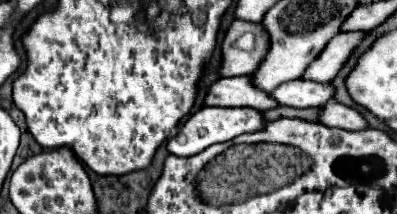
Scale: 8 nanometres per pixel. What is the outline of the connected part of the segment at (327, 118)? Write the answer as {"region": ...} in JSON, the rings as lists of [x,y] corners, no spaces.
{"region":[[[334,100],[324,106],[320,122],[326,126],[344,128],[344,130],[366,130],[368,128],[366,118],[358,110],[344,106],[340,102],[334,102]]]}

